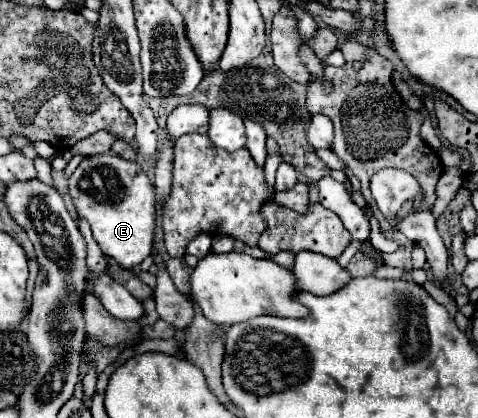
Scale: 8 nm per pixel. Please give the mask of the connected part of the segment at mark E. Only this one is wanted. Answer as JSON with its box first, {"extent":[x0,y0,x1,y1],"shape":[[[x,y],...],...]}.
{"extent":[70,153,156,269],"shape":[[[110,153],[88,157],[70,177],[70,197],[78,217],[90,223],[94,241],[106,255],[114,257],[118,265],[134,269],[152,253],[156,197],[148,175],[136,161],[126,161]]]}

